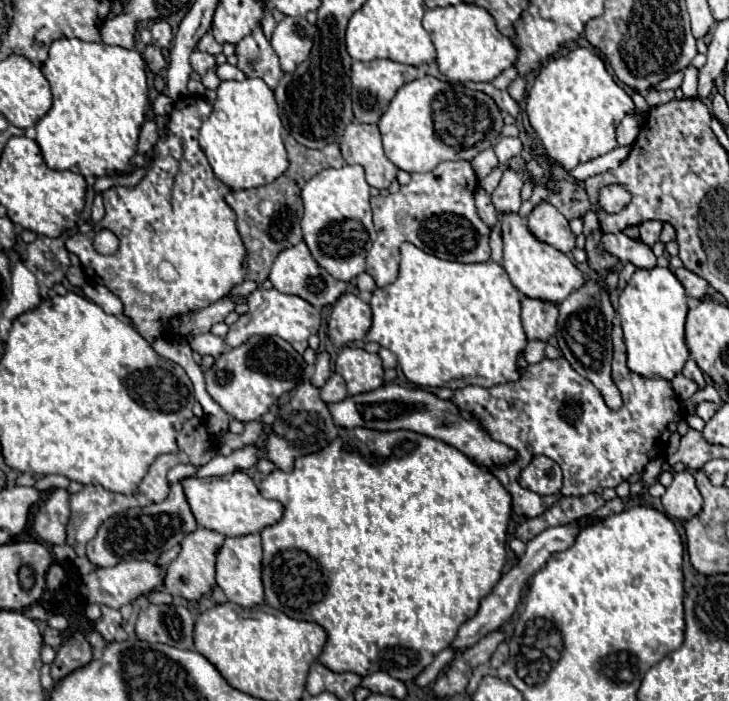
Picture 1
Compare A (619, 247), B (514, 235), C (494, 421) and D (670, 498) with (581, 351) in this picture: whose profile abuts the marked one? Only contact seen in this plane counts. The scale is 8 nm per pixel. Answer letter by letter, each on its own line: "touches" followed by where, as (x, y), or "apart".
A: apart
B: touches (571, 292)
C: touches (610, 372)
D: apart

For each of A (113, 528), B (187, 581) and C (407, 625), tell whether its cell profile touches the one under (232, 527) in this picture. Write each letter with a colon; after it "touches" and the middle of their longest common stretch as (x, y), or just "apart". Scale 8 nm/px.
A: touches (188, 503)
B: touches (211, 529)
C: touches (271, 499)

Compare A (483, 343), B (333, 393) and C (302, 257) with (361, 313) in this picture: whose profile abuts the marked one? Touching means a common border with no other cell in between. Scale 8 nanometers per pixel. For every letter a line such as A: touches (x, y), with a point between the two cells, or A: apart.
A: touches (371, 319)
B: apart
C: touches (337, 299)

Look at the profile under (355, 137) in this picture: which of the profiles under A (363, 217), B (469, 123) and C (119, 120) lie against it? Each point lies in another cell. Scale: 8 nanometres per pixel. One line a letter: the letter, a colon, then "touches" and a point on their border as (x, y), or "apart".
A: touches (363, 171)
B: touches (383, 148)
C: apart

